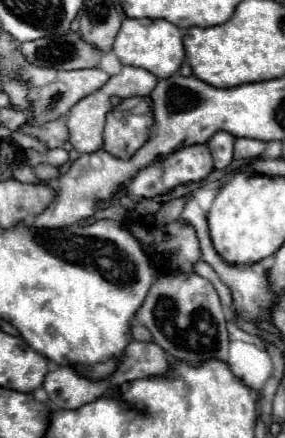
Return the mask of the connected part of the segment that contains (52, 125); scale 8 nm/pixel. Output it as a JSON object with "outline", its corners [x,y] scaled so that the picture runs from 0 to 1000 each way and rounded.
{"outline":[[[186,274],[165,288],[144,288],[144,292],[116,292],[116,288],[88,283],[88,288],[74,288],[74,301],[137,315],[172,338],[214,338],[221,324],[242,320],[242,301],[235,301],[235,288],[228,288],[221,274]]]}

